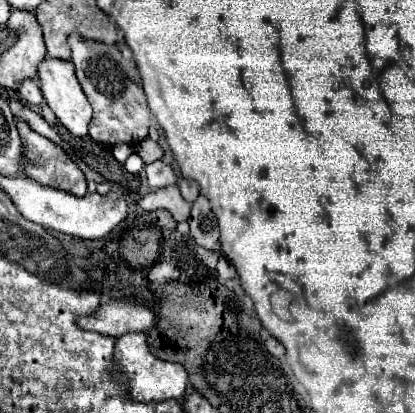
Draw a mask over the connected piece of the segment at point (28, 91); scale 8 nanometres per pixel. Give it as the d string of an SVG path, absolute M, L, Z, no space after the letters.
M23 82L21 84L21 88L19 88L19 94L21 94L21 100L25 102L25 104L31 104L31 106L41 106L43 104L43 94L41 94L41 90L39 90L39 86L35 84L35 82Z

